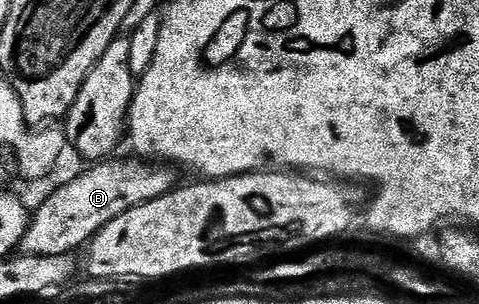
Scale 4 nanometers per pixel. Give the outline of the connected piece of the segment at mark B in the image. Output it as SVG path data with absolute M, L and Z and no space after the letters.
M106 159L101 163L89 166L87 173L71 179L67 185L59 187L55 193L50 193L42 201L42 206L33 210L28 231L24 231L24 239L20 246L21 252L28 257L47 257L48 255L74 255L83 247L90 244L90 240L100 232L105 225L112 223L116 215L124 215L132 207L148 203L157 197L163 197L175 188L175 170L166 163L151 163L146 159L133 159L134 161L114 161Z

